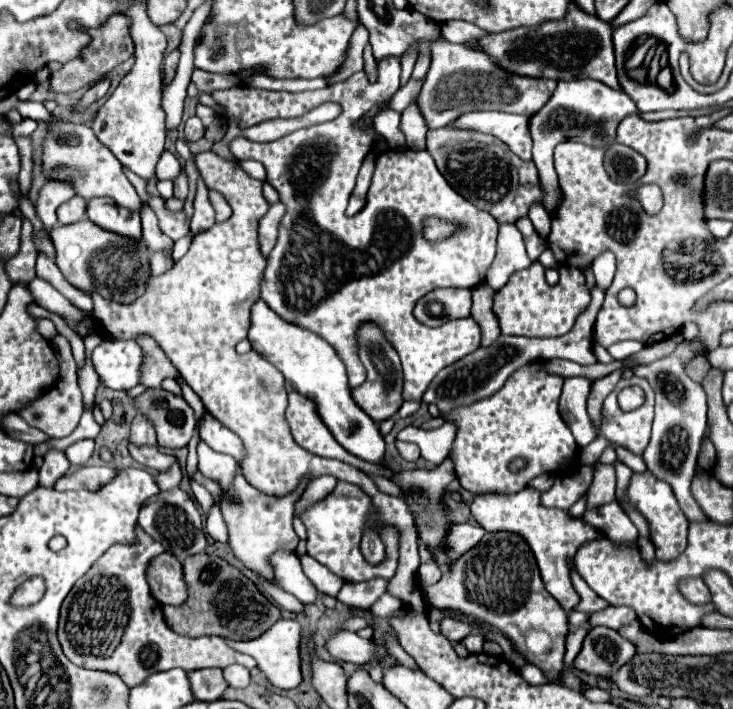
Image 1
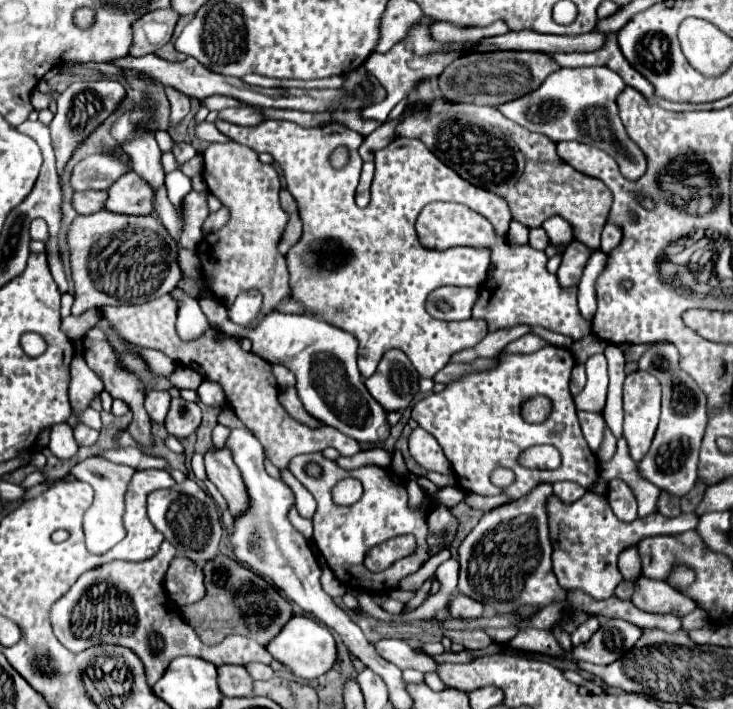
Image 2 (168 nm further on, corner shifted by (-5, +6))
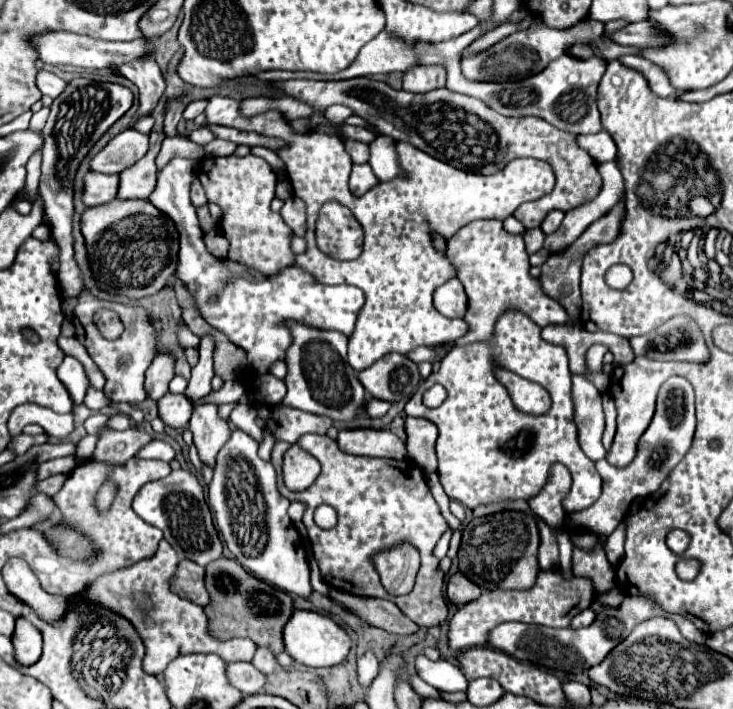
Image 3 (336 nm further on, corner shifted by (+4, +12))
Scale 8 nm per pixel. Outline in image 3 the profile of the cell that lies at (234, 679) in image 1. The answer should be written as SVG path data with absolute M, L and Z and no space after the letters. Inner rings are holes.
M260 646L258 650L256 650L256 656L254 656L254 660L252 660L252 664L260 670L260 672L266 672L266 674L272 674L274 670L278 670L278 660L276 660L276 656L272 654L272 650L270 648L264 648L264 646Z

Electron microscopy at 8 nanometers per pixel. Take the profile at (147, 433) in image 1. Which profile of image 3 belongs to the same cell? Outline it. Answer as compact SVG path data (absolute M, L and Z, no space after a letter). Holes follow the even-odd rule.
M160 352L146 370L146 390L152 400L158 400L166 394L168 384L174 378L174 366L176 358L170 352Z

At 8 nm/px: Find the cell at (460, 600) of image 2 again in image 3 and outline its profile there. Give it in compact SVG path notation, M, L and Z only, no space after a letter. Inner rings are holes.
M456 572L448 578L448 584L446 584L446 592L448 592L448 600L454 604L454 606L462 606L470 600L476 600L480 596L480 586L474 584L472 580L468 580L462 572Z

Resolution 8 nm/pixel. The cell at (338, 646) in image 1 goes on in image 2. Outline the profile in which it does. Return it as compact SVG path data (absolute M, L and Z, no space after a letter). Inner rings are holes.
M381 638L373 646L375 646L375 650L381 658L385 658L387 662L393 662L401 670L415 668L415 670L421 670L421 672L433 672L435 666L437 666L429 656L415 652L401 638Z

